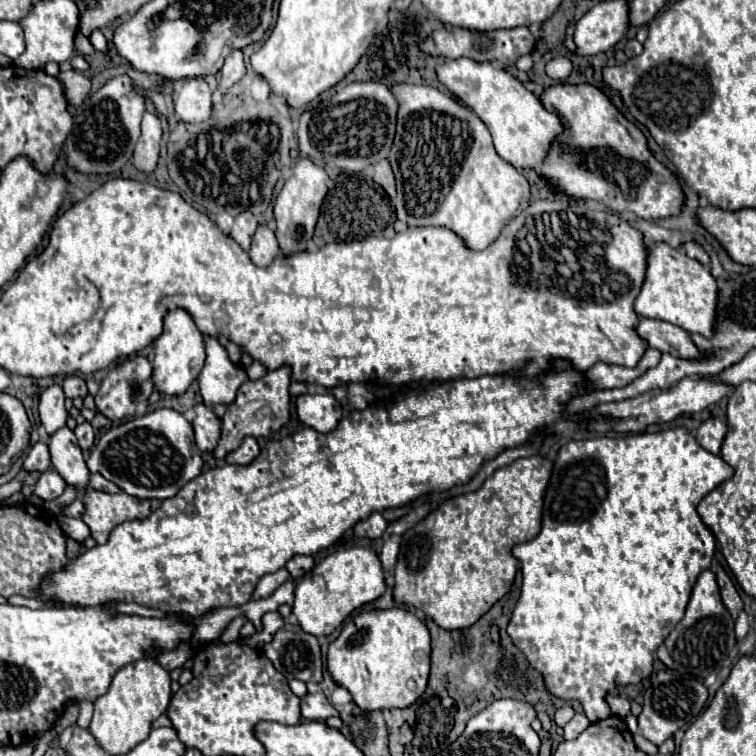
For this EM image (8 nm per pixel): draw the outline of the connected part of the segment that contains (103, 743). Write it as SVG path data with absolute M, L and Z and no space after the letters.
M140 659L122 667L102 697L94 701L94 717L90 733L108 755L126 755L138 743L142 743L152 729L152 721L158 719L170 705L170 675L156 659Z

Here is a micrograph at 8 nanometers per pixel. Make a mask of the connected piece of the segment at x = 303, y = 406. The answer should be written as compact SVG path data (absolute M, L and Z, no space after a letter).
M306 393L296 399L298 417L308 427L314 427L316 431L332 431L340 419L342 419L342 405L334 399L330 393Z

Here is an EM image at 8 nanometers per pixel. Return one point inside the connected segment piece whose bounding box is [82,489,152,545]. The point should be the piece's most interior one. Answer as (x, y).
(104, 511)

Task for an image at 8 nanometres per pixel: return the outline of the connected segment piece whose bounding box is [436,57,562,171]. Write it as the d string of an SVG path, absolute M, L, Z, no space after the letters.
M468 57L446 59L436 67L436 75L448 91L462 99L466 107L470 107L486 123L498 155L520 171L526 167L536 169L550 149L550 139L562 131L558 115L546 111L536 95L526 91L514 75L496 63L478 63Z

